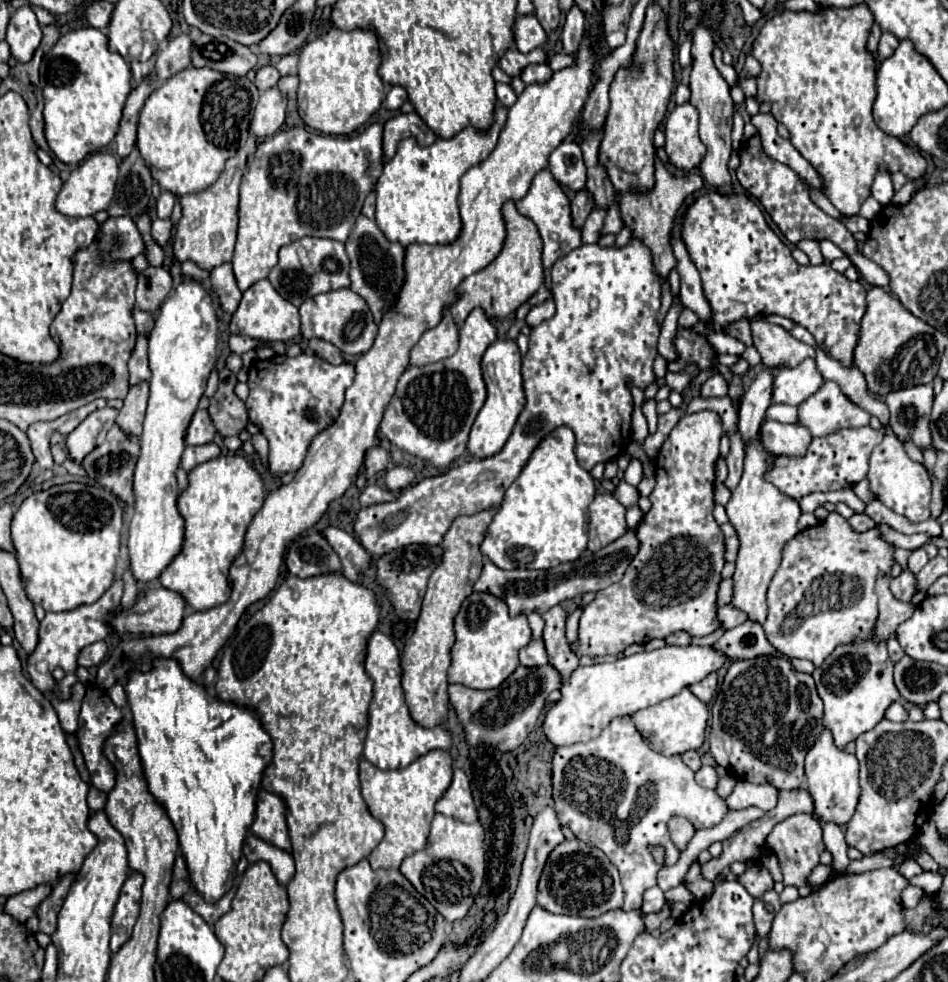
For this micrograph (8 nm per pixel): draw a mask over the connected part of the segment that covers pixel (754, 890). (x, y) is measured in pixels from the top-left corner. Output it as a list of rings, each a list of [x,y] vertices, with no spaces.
[[[754,866],[752,870],[748,870],[746,874],[740,876],[740,884],[742,884],[754,898],[758,898],[758,896],[762,896],[762,892],[772,890],[774,880],[772,880],[772,876],[768,874],[766,868]]]

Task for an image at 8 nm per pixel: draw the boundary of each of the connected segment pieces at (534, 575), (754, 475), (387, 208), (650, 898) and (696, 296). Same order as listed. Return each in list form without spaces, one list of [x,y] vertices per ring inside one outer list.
[[[628,530],[624,536],[608,544],[598,552],[586,550],[576,562],[560,564],[558,568],[550,570],[502,570],[492,562],[486,562],[482,568],[482,576],[474,584],[474,592],[490,592],[494,596],[502,596],[510,608],[510,614],[516,616],[518,612],[530,614],[532,610],[546,612],[548,608],[560,604],[562,600],[576,598],[578,594],[598,592],[618,580],[622,580],[628,564],[638,554],[640,542],[634,530]]]
[[[760,432],[754,440],[744,446],[744,474],[736,490],[732,492],[726,512],[740,536],[740,552],[734,572],[734,600],[732,604],[748,614],[750,620],[766,620],[766,590],[780,566],[784,546],[798,534],[800,506],[794,498],[780,492],[772,482],[766,482],[764,476],[774,468],[774,454],[762,444]]]
[[[498,106],[494,124],[486,132],[466,128],[450,140],[436,140],[432,146],[420,146],[414,138],[398,146],[398,154],[384,166],[376,182],[376,224],[390,242],[400,242],[402,246],[452,244],[458,238],[462,230],[458,212],[460,178],[494,150],[506,112],[508,108]]]
[[[654,886],[654,888],[648,888],[644,892],[644,904],[642,904],[642,912],[644,914],[652,914],[652,912],[658,912],[662,906],[664,906],[666,898],[664,898],[664,892]]]
[[[674,238],[674,256],[678,256],[678,266],[676,268],[678,268],[680,278],[682,278],[682,284],[680,284],[682,304],[686,308],[690,308],[692,312],[696,312],[700,316],[700,320],[710,322],[712,308],[710,308],[710,302],[704,296],[700,274],[698,274],[698,270],[694,266],[684,242],[676,240],[676,238]]]

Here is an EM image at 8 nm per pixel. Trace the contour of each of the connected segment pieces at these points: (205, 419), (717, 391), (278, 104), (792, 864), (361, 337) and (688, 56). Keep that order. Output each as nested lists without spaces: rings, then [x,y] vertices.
[[[198,410],[188,426],[188,432],[186,432],[186,444],[190,446],[200,446],[200,444],[208,444],[214,440],[214,434],[216,434],[216,428],[210,420],[210,414],[206,410]]]
[[[722,374],[712,376],[710,380],[706,380],[702,384],[702,398],[710,398],[710,396],[726,396],[728,394],[728,384],[724,380]]]
[[[270,88],[260,94],[260,100],[254,108],[254,116],[250,122],[250,130],[256,138],[268,138],[284,124],[284,116],[286,98],[278,88]]]
[[[794,814],[786,818],[784,822],[776,824],[774,830],[766,836],[764,842],[778,858],[782,874],[784,874],[784,886],[806,886],[808,876],[812,874],[814,866],[820,864],[820,854],[824,852],[824,842],[822,842],[822,828],[820,824],[806,814]]]
[[[350,288],[312,296],[310,300],[306,300],[300,306],[300,320],[302,320],[302,338],[304,340],[322,338],[322,340],[338,346],[348,356],[358,356],[358,354],[368,352],[378,334],[378,326],[376,326],[374,318],[370,316],[370,310],[366,308],[366,302]]]
[[[688,34],[688,38],[682,42],[680,52],[678,52],[678,60],[680,60],[680,66],[682,66],[682,68],[692,64],[692,52],[690,52],[690,48],[692,48],[692,36]]]

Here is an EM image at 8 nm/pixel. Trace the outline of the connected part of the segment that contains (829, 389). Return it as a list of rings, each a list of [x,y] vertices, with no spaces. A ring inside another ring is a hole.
[[[826,382],[814,396],[804,400],[798,406],[798,416],[800,416],[800,424],[810,428],[812,436],[828,436],[828,434],[834,434],[836,430],[858,428],[858,426],[866,426],[870,422],[870,414],[864,412],[862,408],[858,408],[856,404],[852,404],[842,394],[842,390],[840,390],[840,386],[836,382]]]

